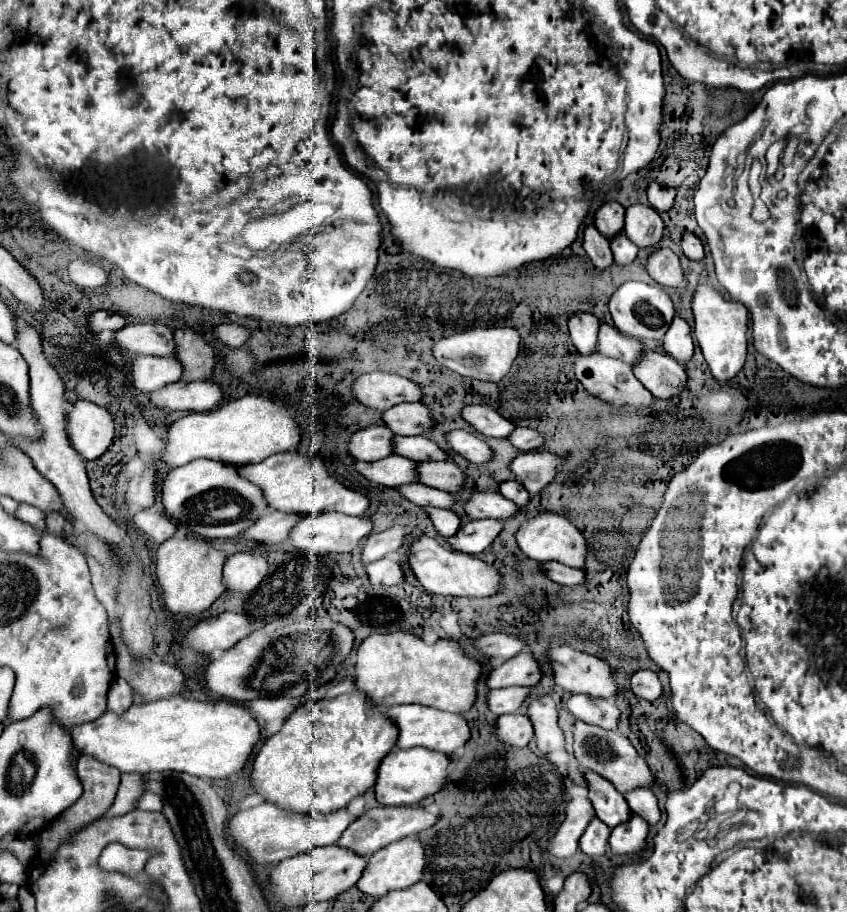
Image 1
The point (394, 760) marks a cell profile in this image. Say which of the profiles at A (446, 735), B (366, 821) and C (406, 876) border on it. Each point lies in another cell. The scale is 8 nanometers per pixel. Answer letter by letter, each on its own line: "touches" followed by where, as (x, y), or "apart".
A: touches (425, 747)
B: touches (402, 805)
C: apart

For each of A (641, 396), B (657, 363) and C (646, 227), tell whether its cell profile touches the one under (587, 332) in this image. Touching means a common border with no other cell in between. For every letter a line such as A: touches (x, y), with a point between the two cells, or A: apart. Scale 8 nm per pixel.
A: touches (585, 354)
B: apart
C: apart

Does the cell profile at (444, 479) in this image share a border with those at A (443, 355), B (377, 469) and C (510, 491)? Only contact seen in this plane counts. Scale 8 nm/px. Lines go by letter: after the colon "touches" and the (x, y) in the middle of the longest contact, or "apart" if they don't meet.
A: apart
B: touches (416, 473)
C: apart

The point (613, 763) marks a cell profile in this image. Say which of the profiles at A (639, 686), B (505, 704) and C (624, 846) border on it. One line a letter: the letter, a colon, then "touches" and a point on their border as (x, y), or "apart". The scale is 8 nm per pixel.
A: apart
B: apart
C: apart

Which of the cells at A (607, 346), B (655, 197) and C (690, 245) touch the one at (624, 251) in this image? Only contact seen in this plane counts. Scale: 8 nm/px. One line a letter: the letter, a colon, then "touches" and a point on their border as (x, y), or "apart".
A: apart
B: apart
C: apart

